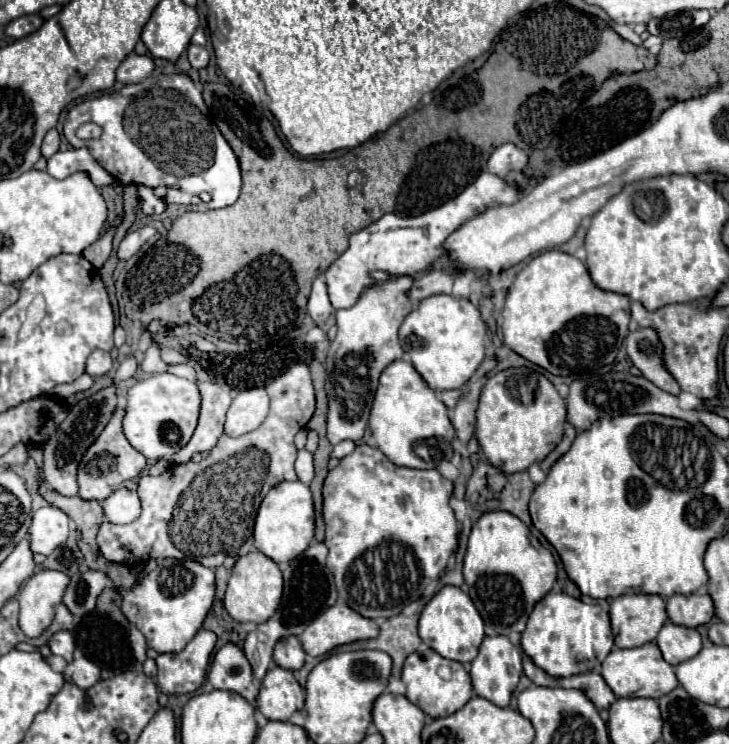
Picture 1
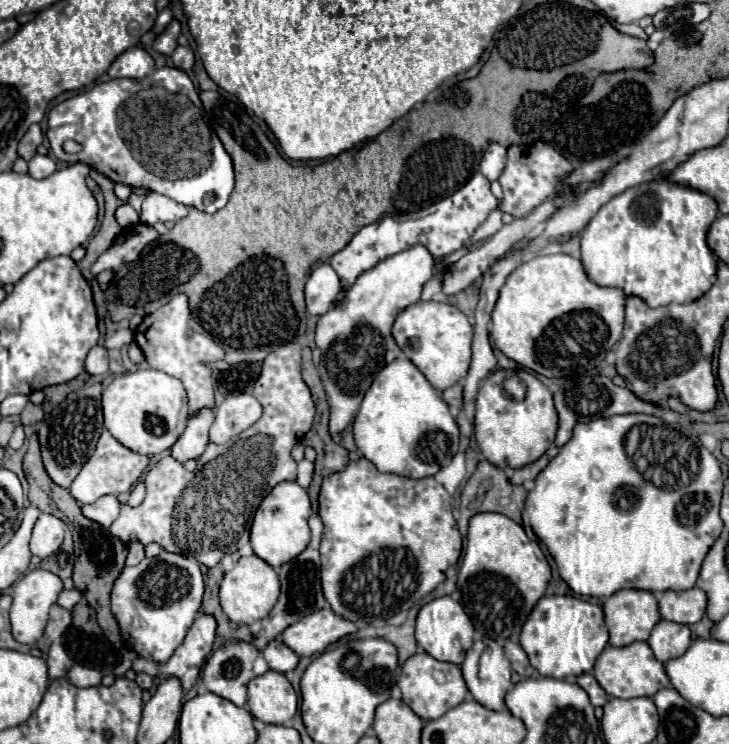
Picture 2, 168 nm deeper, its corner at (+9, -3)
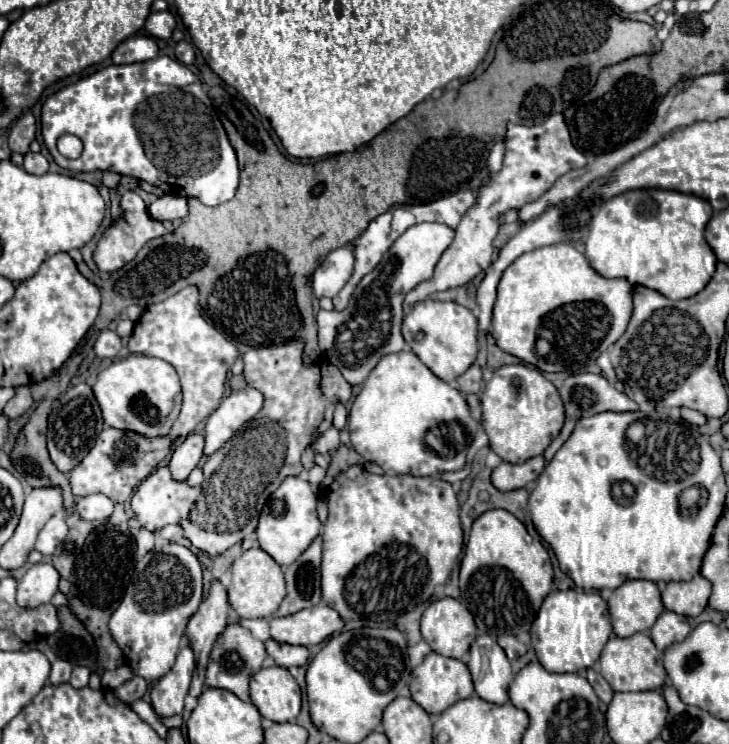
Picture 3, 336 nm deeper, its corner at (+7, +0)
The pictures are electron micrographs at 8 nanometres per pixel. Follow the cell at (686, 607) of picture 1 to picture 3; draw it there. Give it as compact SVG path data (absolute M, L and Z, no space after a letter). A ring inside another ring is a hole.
M696 575L692 581L678 581L678 583L664 583L662 589L662 603L668 611L678 615L696 617L700 615L710 597L710 581L702 575Z

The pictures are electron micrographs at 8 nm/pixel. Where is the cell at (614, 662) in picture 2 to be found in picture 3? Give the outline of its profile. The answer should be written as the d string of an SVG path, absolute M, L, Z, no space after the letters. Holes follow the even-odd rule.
M636 633L632 637L620 639L610 637L600 655L600 673L614 691L658 691L666 683L666 669L660 659L660 651L654 647L646 633Z

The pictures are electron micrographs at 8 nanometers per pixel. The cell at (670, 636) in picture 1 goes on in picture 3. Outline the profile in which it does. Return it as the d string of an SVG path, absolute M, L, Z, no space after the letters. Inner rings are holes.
M664 611L654 623L654 627L650 629L650 639L660 651L666 651L670 645L684 641L688 633L690 633L690 623L684 615Z

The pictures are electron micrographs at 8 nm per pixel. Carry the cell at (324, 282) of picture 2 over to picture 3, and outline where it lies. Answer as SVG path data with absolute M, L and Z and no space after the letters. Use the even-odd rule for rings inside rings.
M352 245L334 249L312 275L314 297L322 299L322 297L338 295L338 291L344 287L344 283L352 275L352 265L354 265Z

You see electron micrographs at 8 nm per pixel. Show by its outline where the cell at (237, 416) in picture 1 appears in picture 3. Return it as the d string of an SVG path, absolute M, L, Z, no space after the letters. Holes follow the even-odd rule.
M246 387L224 397L220 407L208 417L206 423L206 447L204 453L212 455L218 451L236 431L240 431L254 415L262 409L262 393L258 389Z

